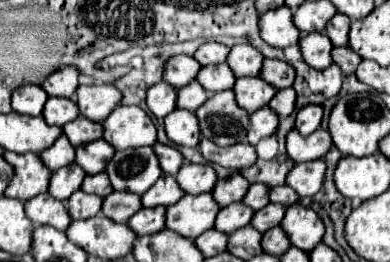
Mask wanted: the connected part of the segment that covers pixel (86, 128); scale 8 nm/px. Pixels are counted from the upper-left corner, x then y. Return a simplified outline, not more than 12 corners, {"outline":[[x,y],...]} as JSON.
{"outline":[[84,116],[62,128],[74,146],[102,138],[102,124]]}

